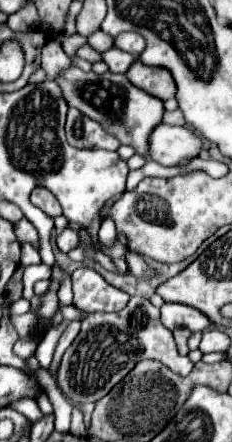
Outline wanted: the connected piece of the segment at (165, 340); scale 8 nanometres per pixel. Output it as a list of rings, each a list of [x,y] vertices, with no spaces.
[[[131,297],[127,307],[121,311],[91,313],[83,319],[81,333],[63,353],[59,365],[59,385],[69,401],[95,403],[105,397],[143,359],[157,359],[183,377],[193,369],[191,359],[179,355],[173,333],[163,327],[159,309],[153,307],[145,297]]]

